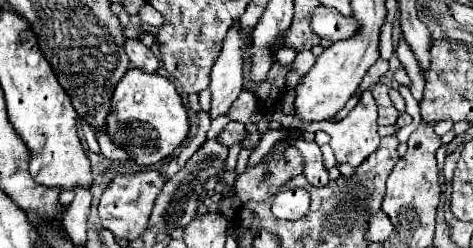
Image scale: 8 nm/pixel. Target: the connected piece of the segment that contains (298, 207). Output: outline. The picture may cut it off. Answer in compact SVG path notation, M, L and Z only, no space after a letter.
M285 189L275 195L271 211L281 219L299 219L309 209L307 189Z

